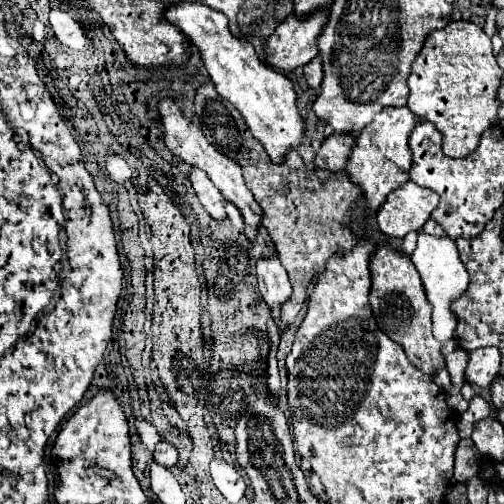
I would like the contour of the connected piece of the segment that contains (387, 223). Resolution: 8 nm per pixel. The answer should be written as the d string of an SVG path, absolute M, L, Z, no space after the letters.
M406 182L388 194L378 210L378 226L386 236L404 238L412 230L420 230L438 206L440 198L428 188Z

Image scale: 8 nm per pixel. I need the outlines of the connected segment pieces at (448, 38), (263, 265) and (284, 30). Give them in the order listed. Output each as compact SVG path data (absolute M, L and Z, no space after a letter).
M450 22L444 30L428 34L414 60L414 68L408 78L408 108L422 120L432 122L444 134L442 150L446 156L466 158L466 154L476 150L482 134L500 122L500 82L502 68L492 54L490 36L474 22Z
M276 256L260 258L256 266L256 276L258 276L260 294L268 304L268 308L280 310L282 302L286 302L286 298L292 296L292 286L280 260Z
M330 10L310 14L306 22L298 22L298 18L290 14L268 38L266 62L282 72L292 72L298 66L306 66L318 56L318 34L322 34L328 14Z

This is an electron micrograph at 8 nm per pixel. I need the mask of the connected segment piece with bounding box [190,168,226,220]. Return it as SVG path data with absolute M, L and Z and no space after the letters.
M194 168L192 174L190 174L190 182L192 182L192 188L194 188L196 194L198 194L200 204L208 210L208 214L210 214L214 220L226 220L226 210L224 210L226 198L224 198L222 192L210 182L210 178L206 176L206 172Z

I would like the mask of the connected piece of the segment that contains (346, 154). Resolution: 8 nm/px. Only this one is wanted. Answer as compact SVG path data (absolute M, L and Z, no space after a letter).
M332 134L326 138L322 148L316 152L316 168L324 170L342 170L350 160L350 150L354 150L354 134Z

